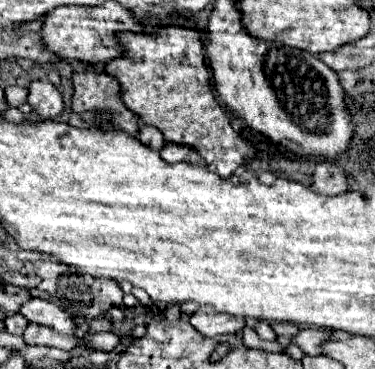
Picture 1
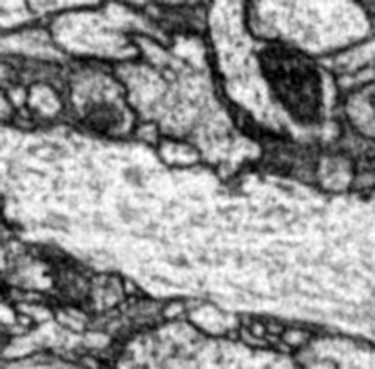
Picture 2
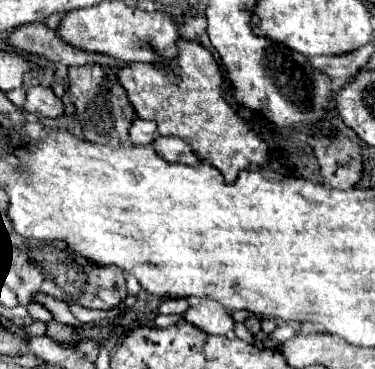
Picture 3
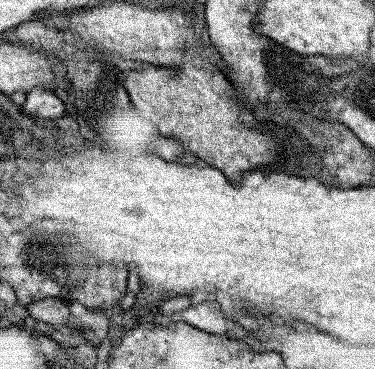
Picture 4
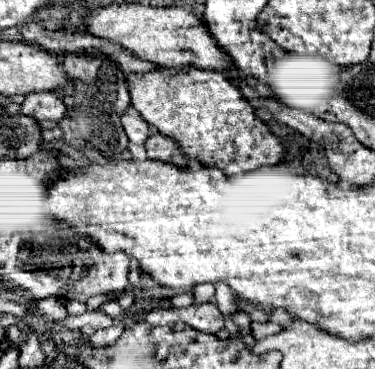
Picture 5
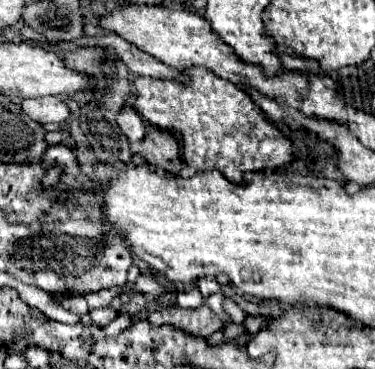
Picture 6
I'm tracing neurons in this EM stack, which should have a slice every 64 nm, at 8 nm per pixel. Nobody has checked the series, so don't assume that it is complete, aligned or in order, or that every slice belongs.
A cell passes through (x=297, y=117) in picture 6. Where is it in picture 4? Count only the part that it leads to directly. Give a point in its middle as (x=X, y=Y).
(x=345, y=158)

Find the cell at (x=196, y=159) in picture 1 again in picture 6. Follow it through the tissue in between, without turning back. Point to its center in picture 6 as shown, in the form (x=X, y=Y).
(x=162, y=149)

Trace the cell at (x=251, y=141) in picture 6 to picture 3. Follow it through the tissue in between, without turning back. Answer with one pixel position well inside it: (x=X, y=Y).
(x=182, y=95)

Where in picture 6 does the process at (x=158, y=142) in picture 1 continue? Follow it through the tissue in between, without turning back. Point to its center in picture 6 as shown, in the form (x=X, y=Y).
(x=135, y=129)

